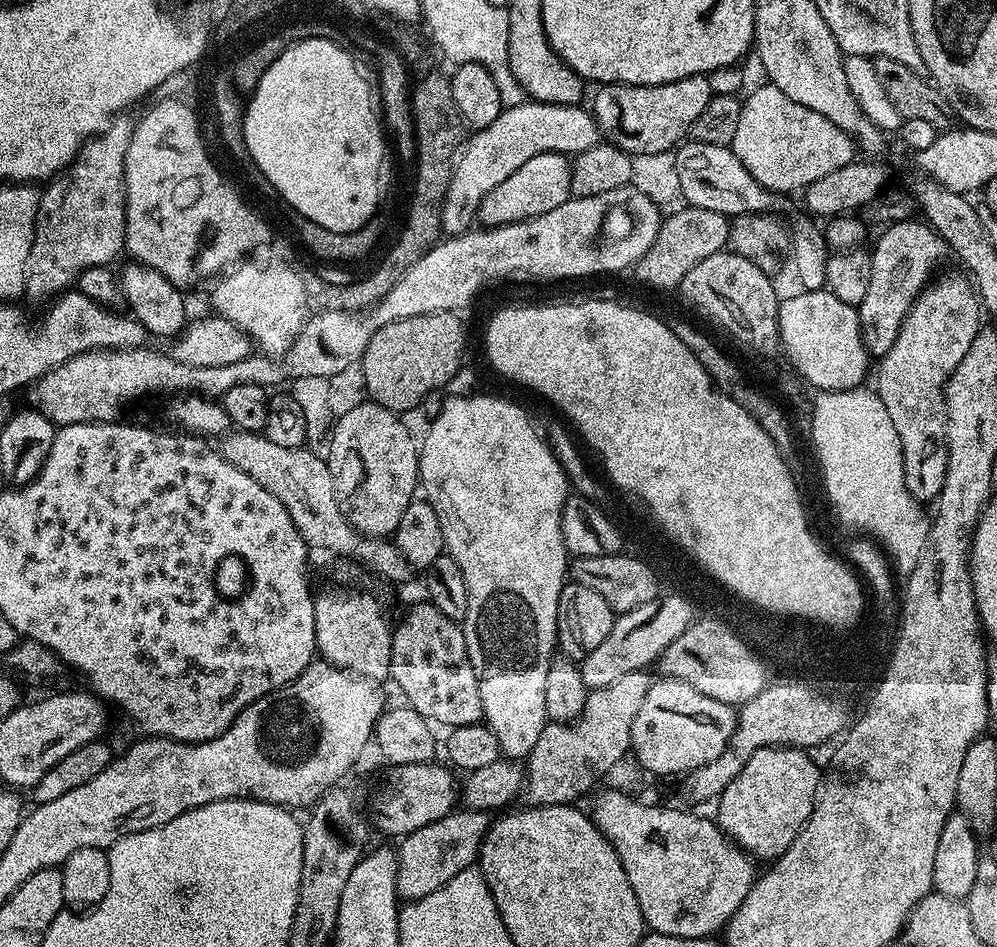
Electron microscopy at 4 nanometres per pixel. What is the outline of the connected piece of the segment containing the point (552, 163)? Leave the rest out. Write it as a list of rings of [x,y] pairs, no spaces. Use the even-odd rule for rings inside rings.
[[[547,152],[522,162],[506,182],[498,182],[486,198],[482,198],[476,220],[485,229],[502,227],[504,224],[518,223],[521,220],[534,219],[560,206],[572,196],[572,165],[569,157],[563,152]]]

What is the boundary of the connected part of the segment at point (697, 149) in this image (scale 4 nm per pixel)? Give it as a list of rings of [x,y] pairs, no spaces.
[[[689,139],[675,149],[679,185],[687,203],[693,208],[714,210],[727,216],[741,216],[751,212],[770,212],[781,218],[788,218],[792,212],[792,204],[782,192],[771,192],[764,188],[738,162],[738,158],[726,144],[714,145],[710,142],[698,142]]]

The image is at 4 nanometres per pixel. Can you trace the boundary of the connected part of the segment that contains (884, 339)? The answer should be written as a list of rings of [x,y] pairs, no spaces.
[[[901,218],[887,225],[876,240],[876,248],[880,253],[872,256],[870,286],[858,306],[860,334],[868,348],[869,357],[885,356],[890,346],[894,346],[894,338],[902,326],[904,316],[933,275],[932,267],[944,255],[949,255],[950,249],[944,239],[927,222],[917,220]]]

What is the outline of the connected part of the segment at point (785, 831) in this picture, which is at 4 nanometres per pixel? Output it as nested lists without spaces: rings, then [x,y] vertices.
[[[791,746],[758,750],[742,766],[742,774],[718,797],[716,823],[728,839],[757,861],[778,859],[810,818],[820,790],[822,768],[808,756],[805,749]]]

